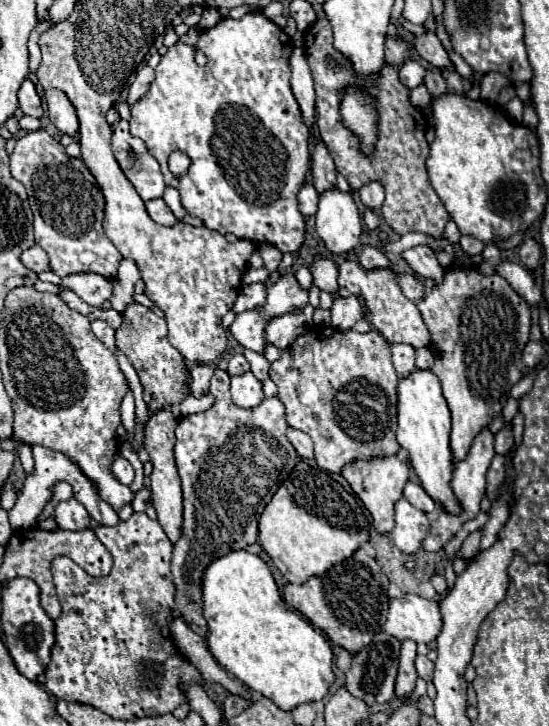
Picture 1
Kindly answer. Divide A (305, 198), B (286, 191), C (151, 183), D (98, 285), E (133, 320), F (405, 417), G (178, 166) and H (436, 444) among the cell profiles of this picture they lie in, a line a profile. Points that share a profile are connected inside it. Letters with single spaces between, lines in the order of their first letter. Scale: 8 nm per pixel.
A
B
C
D
E
F H
G

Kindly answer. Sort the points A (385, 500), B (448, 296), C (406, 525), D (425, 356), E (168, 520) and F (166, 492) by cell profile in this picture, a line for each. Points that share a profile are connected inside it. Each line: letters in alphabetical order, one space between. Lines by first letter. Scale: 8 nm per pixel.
A
B
C
D
E F

